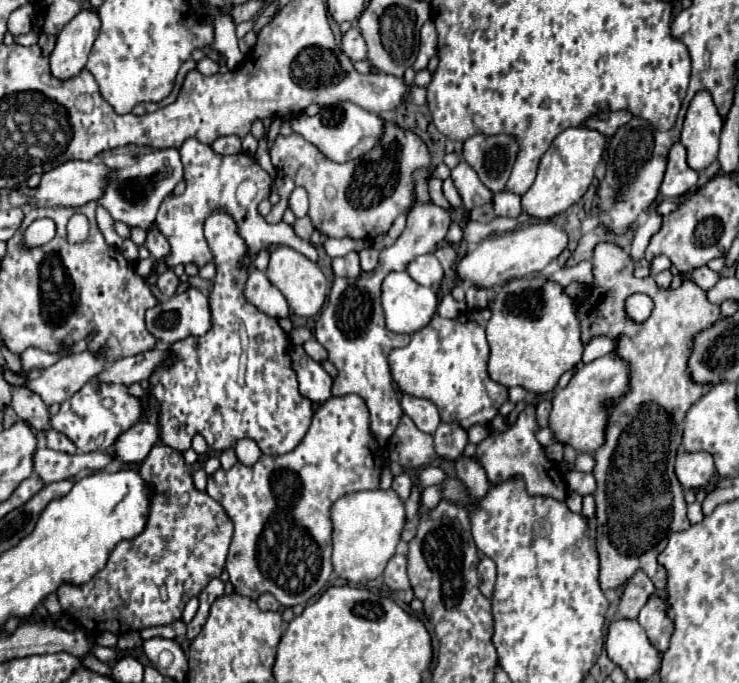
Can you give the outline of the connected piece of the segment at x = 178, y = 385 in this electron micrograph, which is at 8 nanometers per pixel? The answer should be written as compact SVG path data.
M220 208L210 212L204 222L204 236L216 266L216 278L210 292L212 328L204 336L186 336L184 340L174 342L170 346L172 362L162 362L148 378L150 386L146 392L160 404L160 442L164 446L178 448L178 452L186 452L196 434L204 434L204 440L212 450L234 448L238 440L250 438L260 446L264 454L288 454L302 442L302 436L306 436L314 416L310 400L298 392L298 378L290 360L290 338L280 328L276 318L258 312L258 308L254 308L254 304L250 304L244 296L244 284L248 280L250 266L242 264L242 260L250 254L250 250L242 236L238 236L234 218Z

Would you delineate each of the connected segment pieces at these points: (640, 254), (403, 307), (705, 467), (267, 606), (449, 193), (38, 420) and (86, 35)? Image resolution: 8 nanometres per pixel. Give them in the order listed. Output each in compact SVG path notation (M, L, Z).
M650 212L650 214L648 214L648 218L646 218L642 224L638 224L638 228L634 230L632 250L630 250L630 256L632 256L632 260L634 260L634 262L644 258L644 250L646 250L646 246L648 246L650 238L658 232L660 224L662 224L662 216L658 216L656 212Z
M390 272L382 284L382 308L386 314L386 328L400 334L414 334L430 324L438 310L438 298L432 288L420 286L410 278L408 272Z
M692 452L676 458L676 476L686 490L706 486L714 474L714 458L708 452Z
M268 592L262 594L256 602L258 602L258 608L260 610L282 610L282 606L278 604L278 600L272 594L268 594Z
M448 178L448 180L444 180L444 196L446 196L446 200L448 200L454 208L458 208L458 206L462 204L462 198L460 198L458 190L454 188L454 184L452 184L452 180L450 180L450 178Z
M16 386L12 390L10 406L30 426L34 426L38 430L46 430L48 428L48 422L50 422L48 406L42 402L42 398L36 392L30 392L30 388Z
M80 10L80 14L64 26L58 34L58 44L50 54L50 70L56 78L68 80L86 66L98 30L100 20L96 10Z

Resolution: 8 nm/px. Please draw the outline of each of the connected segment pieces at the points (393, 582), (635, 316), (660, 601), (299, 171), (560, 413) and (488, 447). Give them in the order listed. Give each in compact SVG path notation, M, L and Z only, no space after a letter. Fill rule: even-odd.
M400 554L392 556L382 578L390 590L408 590L410 582L406 576L406 556L400 556Z
M632 294L628 300L626 300L626 312L632 320L636 322L642 322L650 316L652 312L652 300L646 296L646 294Z
M650 596L650 600L640 610L638 622L646 630L650 642L660 650L666 652L670 646L670 636L674 632L674 620L668 616L668 600L666 596Z
M386 120L384 122L384 132L382 138L378 140L378 144L362 154L356 160L348 160L344 164L332 162L328 160L316 146L312 146L310 142L306 142L300 134L290 134L288 138L278 136L274 146L270 148L270 156L272 156L272 164L284 172L286 176L290 176L294 180L296 186L304 186L308 192L308 200L310 200L310 218L314 222L314 226L330 236L330 238L362 238L366 242L372 242L376 236L386 234L388 228L392 226L392 222L400 216L406 214L412 204L414 204L414 172L416 170L426 170L432 166L432 154L428 150L428 146L424 144L424 140L414 134L412 130L402 130L396 122Z
M614 354L602 356L590 364L580 366L566 388L558 390L552 400L552 410L548 416L548 426L554 440L572 446L576 452L594 454L604 444L606 410L604 404L620 398L628 390L628 364Z
M530 406L524 412L520 412L516 424L510 430L500 434L492 432L488 438L484 438L476 448L476 460L486 470L490 484L502 484L512 478L522 478L526 482L526 490L530 492L530 496L550 496L556 500L564 500L568 492L566 482L560 476L558 466L544 456L544 450L534 434L536 430L538 424L534 420L534 406Z

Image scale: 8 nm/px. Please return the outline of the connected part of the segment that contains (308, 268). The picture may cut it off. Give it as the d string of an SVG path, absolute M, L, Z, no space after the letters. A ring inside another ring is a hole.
M276 246L276 248L272 248L272 256L270 256L270 264L268 264L266 276L286 296L286 300L290 304L290 310L296 316L304 316L304 318L316 316L322 310L322 306L326 302L326 296L330 292L328 280L322 274L322 270L318 268L318 264L312 262L310 258L302 256L300 252L288 248L288 246Z

